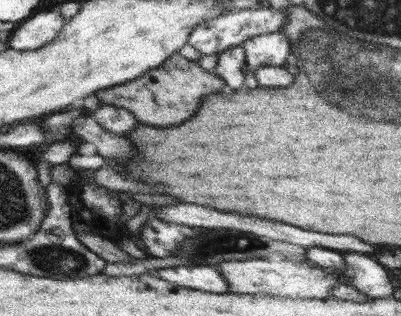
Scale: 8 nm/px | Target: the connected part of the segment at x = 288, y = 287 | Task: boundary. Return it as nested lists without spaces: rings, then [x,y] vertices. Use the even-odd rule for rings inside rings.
[[[227,260],[216,265],[223,278],[229,282],[229,291],[254,296],[271,296],[291,299],[327,299],[339,281],[323,268],[312,267],[305,262],[292,262],[289,260]]]

